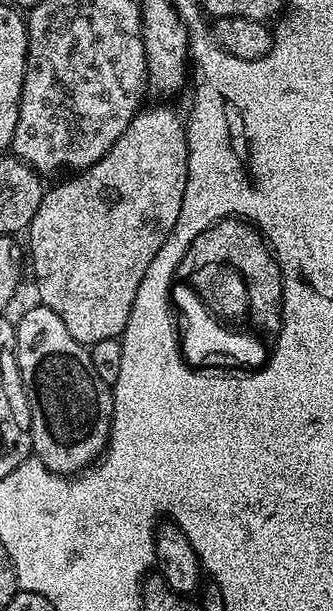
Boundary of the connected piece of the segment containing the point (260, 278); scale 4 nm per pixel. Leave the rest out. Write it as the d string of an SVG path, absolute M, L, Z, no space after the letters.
M230 218L228 220L220 220L219 222L215 222L211 226L207 226L207 230L203 234L203 245L205 244L205 253L194 251L192 255L188 257L188 259L184 260L183 262L179 262L179 266L177 267L177 276L181 278L187 278L183 276L193 276L196 272L201 272L204 268L211 268L210 270L216 269L218 266L228 266L230 269L238 272L238 274L245 280L246 286L249 290L249 302L250 305L256 306L257 304L259 307L262 308L263 311L269 312L273 311L273 328L279 330L283 326L283 302L281 301L281 295L283 294L283 282L281 281L281 268L277 265L277 257L273 255L266 239L264 236L261 235L260 232L257 231L254 225L246 222L244 219L241 218Z

